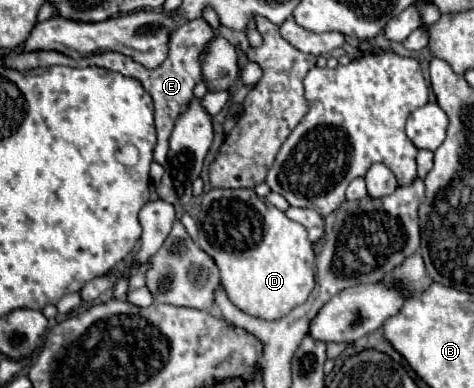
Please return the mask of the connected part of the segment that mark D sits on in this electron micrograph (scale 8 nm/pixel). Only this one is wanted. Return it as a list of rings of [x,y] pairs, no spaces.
[[[211,188],[203,194],[197,244],[217,262],[229,300],[249,316],[279,320],[303,304],[315,286],[315,254],[307,230],[249,188]]]

